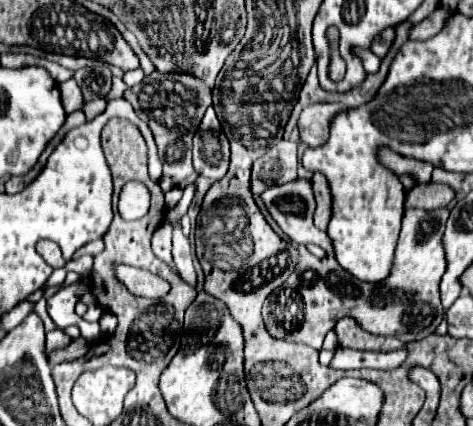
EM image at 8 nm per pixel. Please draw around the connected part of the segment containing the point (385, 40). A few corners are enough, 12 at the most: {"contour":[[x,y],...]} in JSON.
{"contour":[[384,29],[374,39],[372,51],[380,59],[388,55],[396,31]]}

